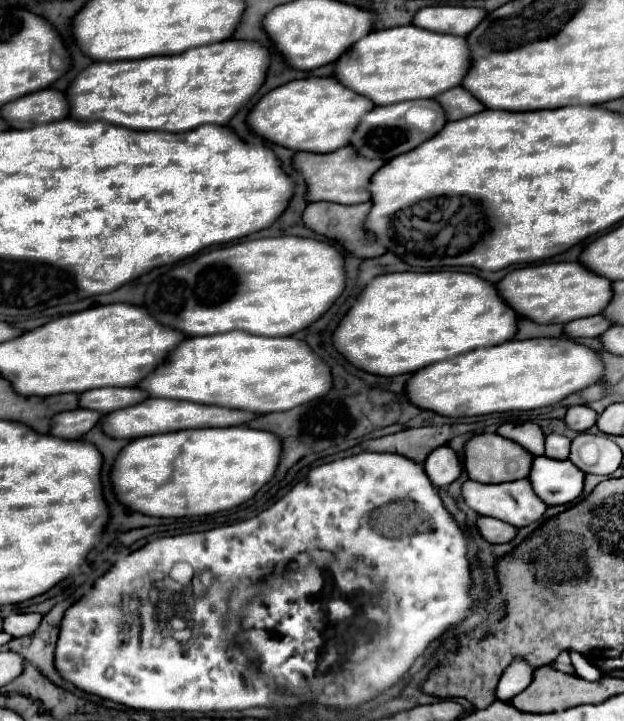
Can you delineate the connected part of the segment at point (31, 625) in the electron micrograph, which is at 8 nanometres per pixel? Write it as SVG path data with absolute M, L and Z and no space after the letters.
M31 612L31 614L11 614L3 622L3 630L11 636L27 636L33 634L41 622L41 614Z

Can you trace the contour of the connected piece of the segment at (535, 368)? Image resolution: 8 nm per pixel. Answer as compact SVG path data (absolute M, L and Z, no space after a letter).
M565 336L511 340L417 370L407 380L405 394L407 400L421 410L431 410L447 418L469 418L551 406L565 396L595 384L601 372L603 364L599 356L591 348L575 344Z

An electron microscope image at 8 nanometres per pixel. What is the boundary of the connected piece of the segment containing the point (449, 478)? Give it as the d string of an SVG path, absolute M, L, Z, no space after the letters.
M449 446L435 448L425 460L425 472L435 486L449 486L461 476L461 460Z

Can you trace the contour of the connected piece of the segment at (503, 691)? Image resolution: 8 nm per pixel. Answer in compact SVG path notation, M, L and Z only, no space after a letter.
M515 660L501 676L497 690L495 690L495 700L509 702L513 696L517 696L529 686L531 676L533 676L533 668L525 664L525 660Z

